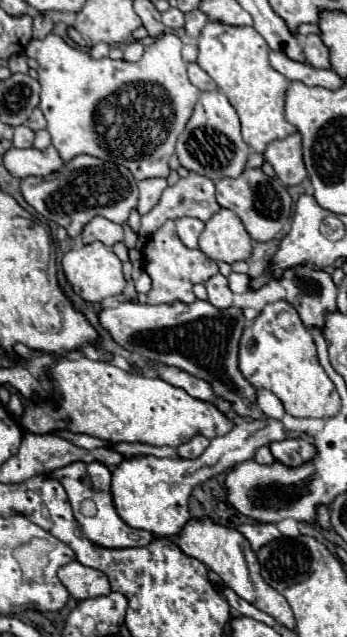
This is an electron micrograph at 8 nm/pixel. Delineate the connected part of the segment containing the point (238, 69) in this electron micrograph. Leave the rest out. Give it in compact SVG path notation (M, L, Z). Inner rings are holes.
M210 20L198 38L198 66L214 78L238 112L242 138L254 152L264 152L272 140L296 132L296 126L284 118L284 92L290 80L270 66L268 54L266 40L252 26L230 26Z

